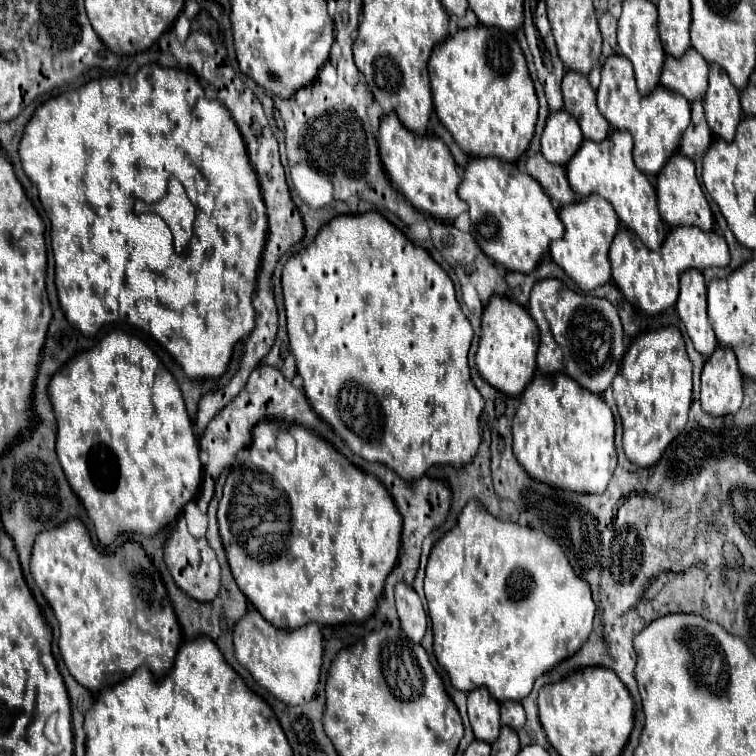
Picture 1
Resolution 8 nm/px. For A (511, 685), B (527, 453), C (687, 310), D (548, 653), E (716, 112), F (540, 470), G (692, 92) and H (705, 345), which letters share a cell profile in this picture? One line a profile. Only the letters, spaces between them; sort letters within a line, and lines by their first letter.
A D
B F
C H
E
G

